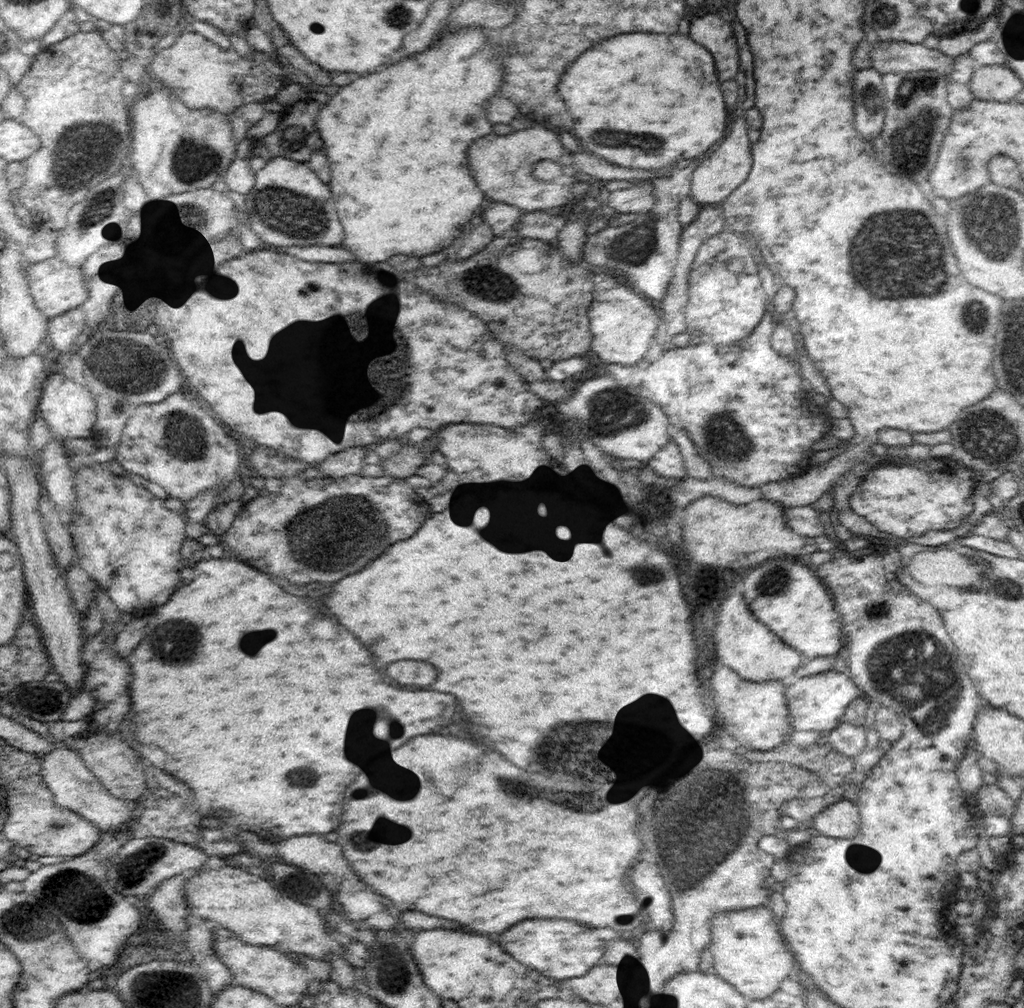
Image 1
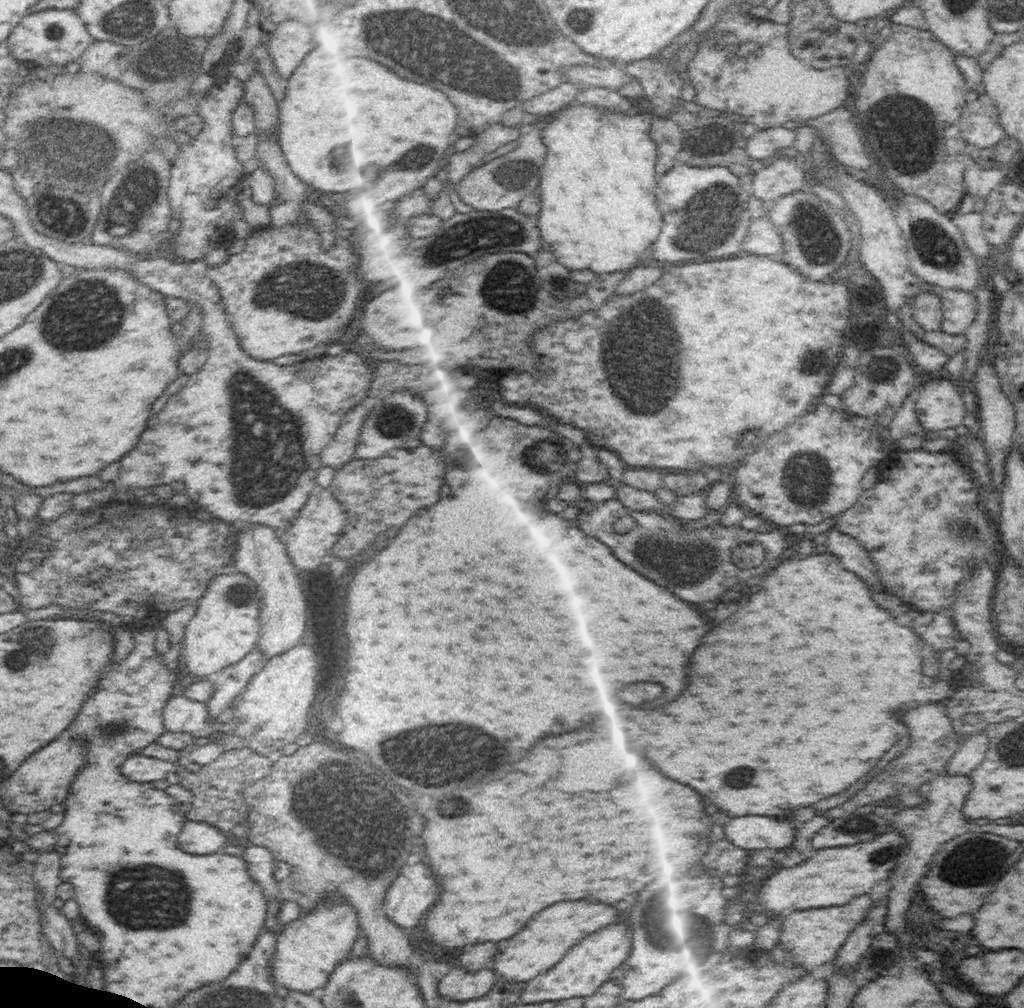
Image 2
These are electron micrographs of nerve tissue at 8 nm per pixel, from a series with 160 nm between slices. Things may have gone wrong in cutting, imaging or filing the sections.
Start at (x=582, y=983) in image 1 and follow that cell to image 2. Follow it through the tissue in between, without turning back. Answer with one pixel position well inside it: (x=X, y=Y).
(x=456, y=985)

